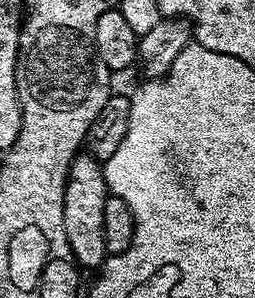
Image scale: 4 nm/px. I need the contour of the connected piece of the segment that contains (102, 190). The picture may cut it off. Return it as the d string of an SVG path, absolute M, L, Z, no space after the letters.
M87 151L78 153L71 163L65 184L63 228L67 231L67 243L71 243L73 260L82 270L100 270L107 256L107 243L103 239L103 203L107 203L110 195L102 162Z

